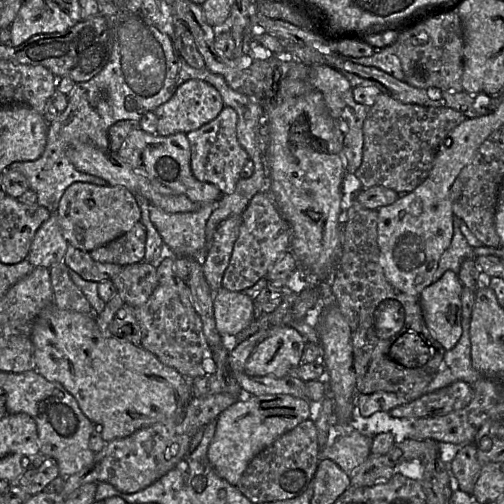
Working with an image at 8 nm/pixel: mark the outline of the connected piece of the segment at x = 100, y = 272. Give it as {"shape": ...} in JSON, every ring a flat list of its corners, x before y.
{"shape":[[70,244,64,256,64,263,83,279,98,283,103,280,111,280,123,268,119,264,97,262,91,258,88,252,81,251]]}

